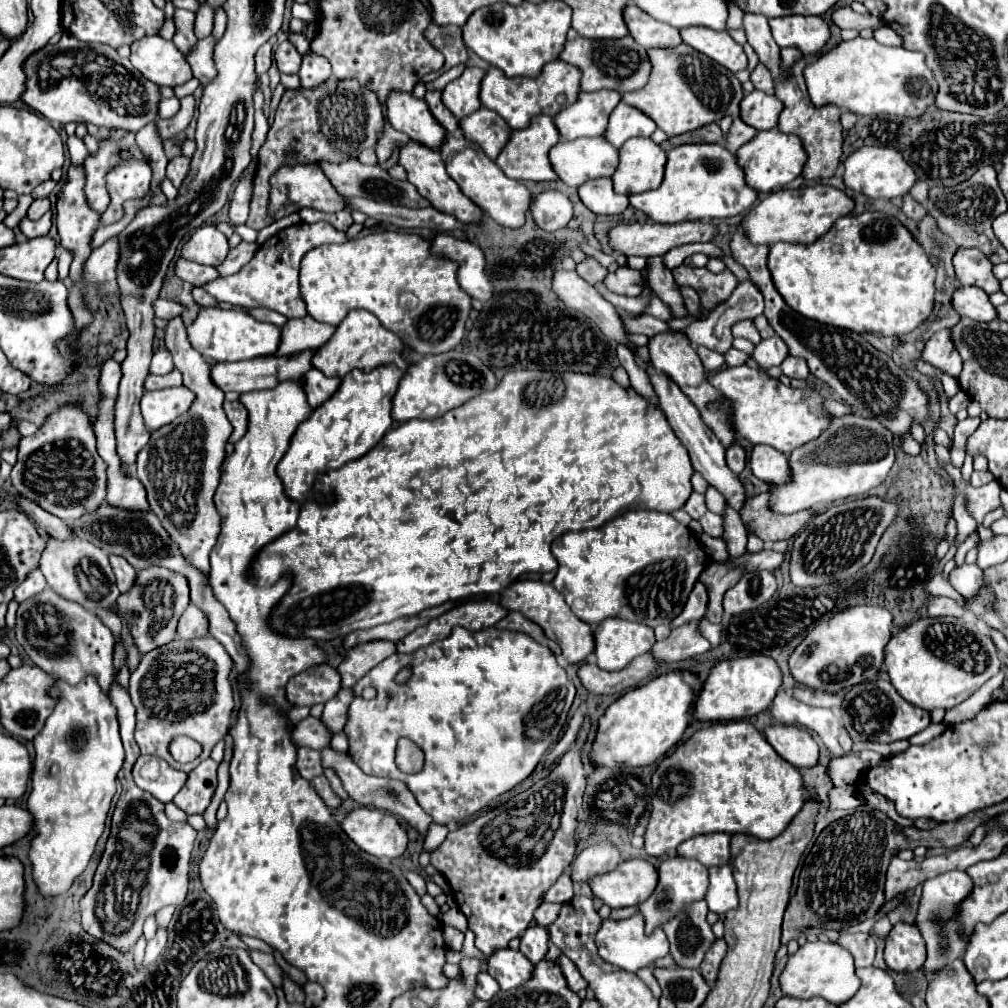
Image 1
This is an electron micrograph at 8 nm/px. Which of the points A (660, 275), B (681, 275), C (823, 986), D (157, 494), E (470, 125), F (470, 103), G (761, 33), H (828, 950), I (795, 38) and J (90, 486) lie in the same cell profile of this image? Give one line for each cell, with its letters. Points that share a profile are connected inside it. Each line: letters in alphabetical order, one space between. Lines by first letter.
A
B
C H
D
E
F
G
I
J

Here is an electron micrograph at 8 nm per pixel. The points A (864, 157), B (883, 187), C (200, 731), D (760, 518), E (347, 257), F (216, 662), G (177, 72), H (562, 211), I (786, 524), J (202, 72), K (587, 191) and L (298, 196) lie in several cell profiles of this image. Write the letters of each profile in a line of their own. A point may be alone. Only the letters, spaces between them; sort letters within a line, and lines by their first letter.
A B
C F
D I
E
G
H
J
K
L

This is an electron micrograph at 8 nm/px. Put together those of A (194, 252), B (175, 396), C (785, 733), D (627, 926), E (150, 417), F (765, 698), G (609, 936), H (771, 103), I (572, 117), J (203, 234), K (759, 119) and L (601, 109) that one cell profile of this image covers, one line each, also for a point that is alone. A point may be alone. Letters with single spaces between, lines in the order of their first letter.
A J
B E
C
D G
F
H K
I L

